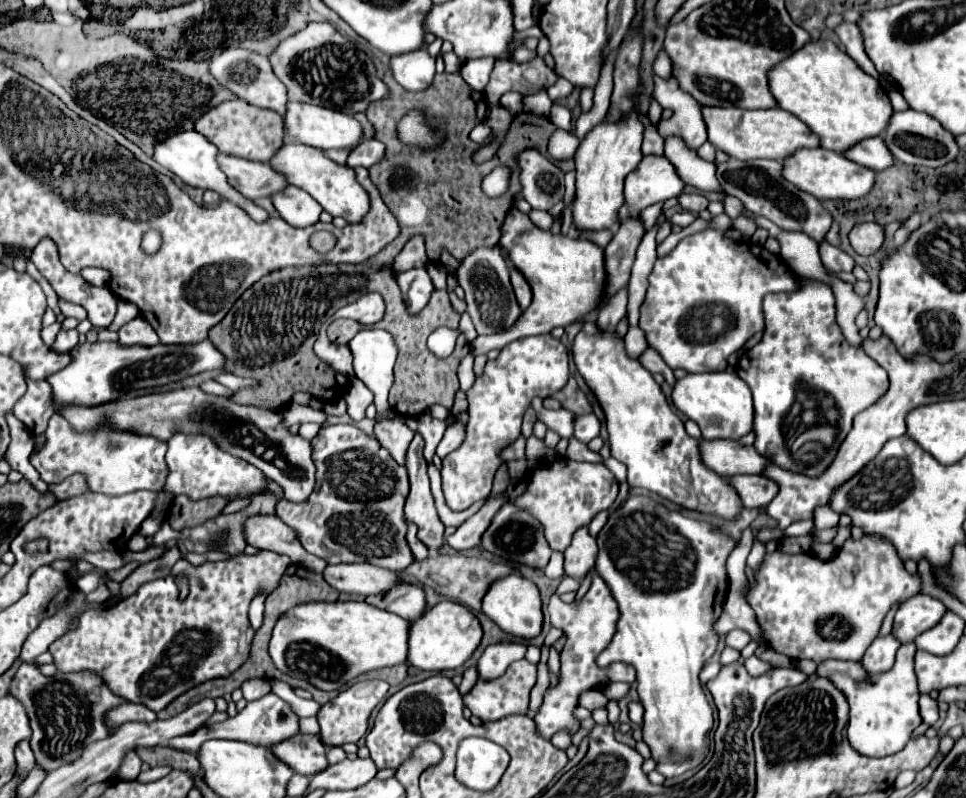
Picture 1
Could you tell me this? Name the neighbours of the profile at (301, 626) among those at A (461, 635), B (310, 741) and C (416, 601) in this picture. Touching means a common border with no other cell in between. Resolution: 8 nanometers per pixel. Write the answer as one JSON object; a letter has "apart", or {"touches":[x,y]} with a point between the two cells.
{"A":{"touches":[407,642]},"B":"apart","C":{"touches":[386,610]}}

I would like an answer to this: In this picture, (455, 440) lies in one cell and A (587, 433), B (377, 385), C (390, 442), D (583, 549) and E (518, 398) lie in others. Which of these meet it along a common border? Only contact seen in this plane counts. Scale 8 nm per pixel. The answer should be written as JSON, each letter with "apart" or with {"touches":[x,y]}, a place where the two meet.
{"A":"apart","B":"apart","C":"apart","D":"apart","E":{"touches":[462,439]}}

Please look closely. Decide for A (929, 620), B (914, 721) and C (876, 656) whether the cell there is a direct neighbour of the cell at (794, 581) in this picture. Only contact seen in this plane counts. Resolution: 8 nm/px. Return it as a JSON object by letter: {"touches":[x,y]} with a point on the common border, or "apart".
{"A":{"touches":[910,597]},"B":{"touches":[841,659]},"C":{"touches":[867,648]}}

